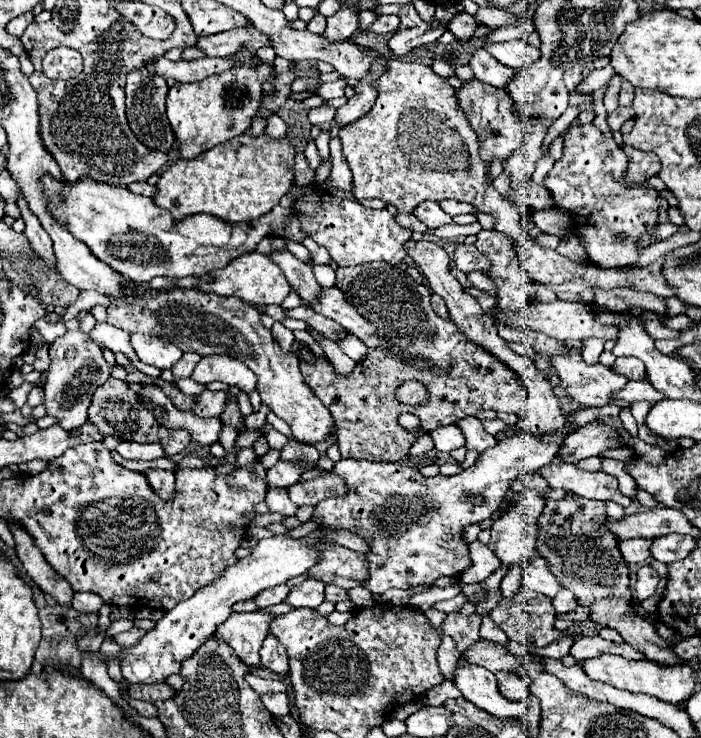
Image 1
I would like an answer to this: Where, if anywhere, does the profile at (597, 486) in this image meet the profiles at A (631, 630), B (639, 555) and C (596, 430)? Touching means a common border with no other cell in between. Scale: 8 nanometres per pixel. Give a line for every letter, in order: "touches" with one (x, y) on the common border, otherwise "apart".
A: touches (585, 498)
B: apart
C: touches (566, 462)

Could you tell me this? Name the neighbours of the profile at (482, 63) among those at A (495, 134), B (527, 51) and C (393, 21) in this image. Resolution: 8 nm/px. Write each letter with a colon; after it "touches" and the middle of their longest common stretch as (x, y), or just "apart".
A: touches (490, 85)
B: touches (499, 61)
C: apart

